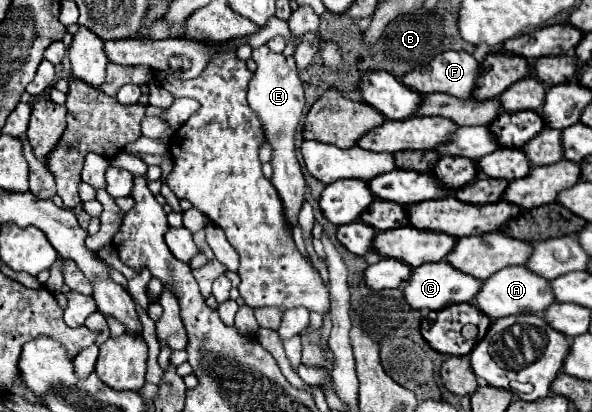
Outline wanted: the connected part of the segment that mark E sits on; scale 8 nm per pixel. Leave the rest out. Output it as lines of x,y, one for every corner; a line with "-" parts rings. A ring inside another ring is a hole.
260,46
252,52
252,60
256,62
258,70
254,72
254,78
250,80
248,102
252,110
260,116
266,138
274,150
272,184
278,190
278,196
284,204
284,218
288,220
288,226
294,228
298,224
300,208
306,200
306,182
304,182
296,152
294,152
294,132
296,132
296,126
300,122
302,108
304,108
304,90
302,90
302,82
298,78
296,62
292,56
274,54
268,46

